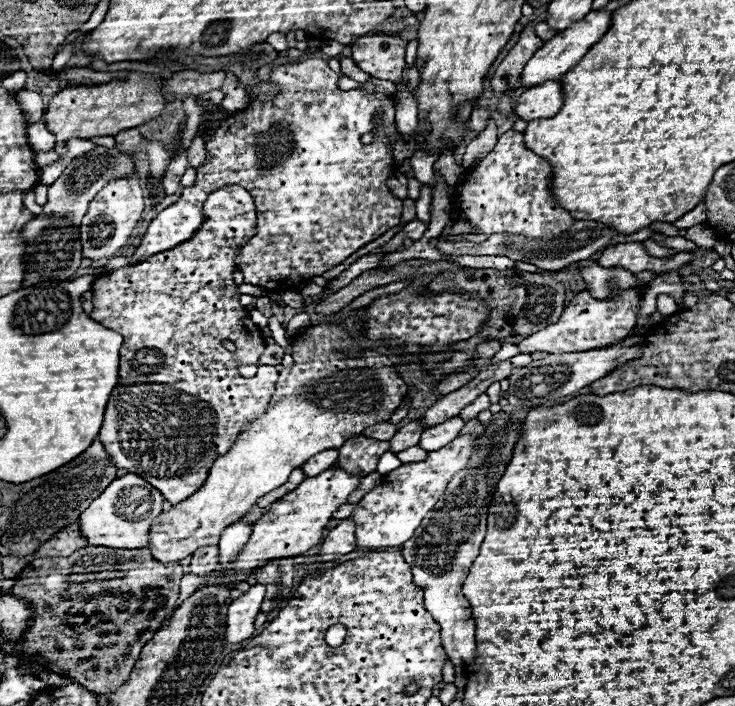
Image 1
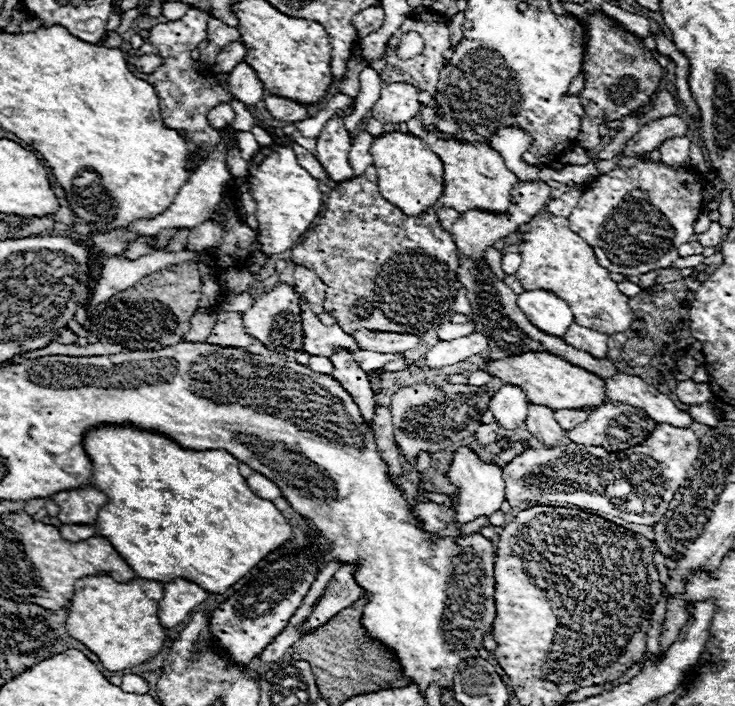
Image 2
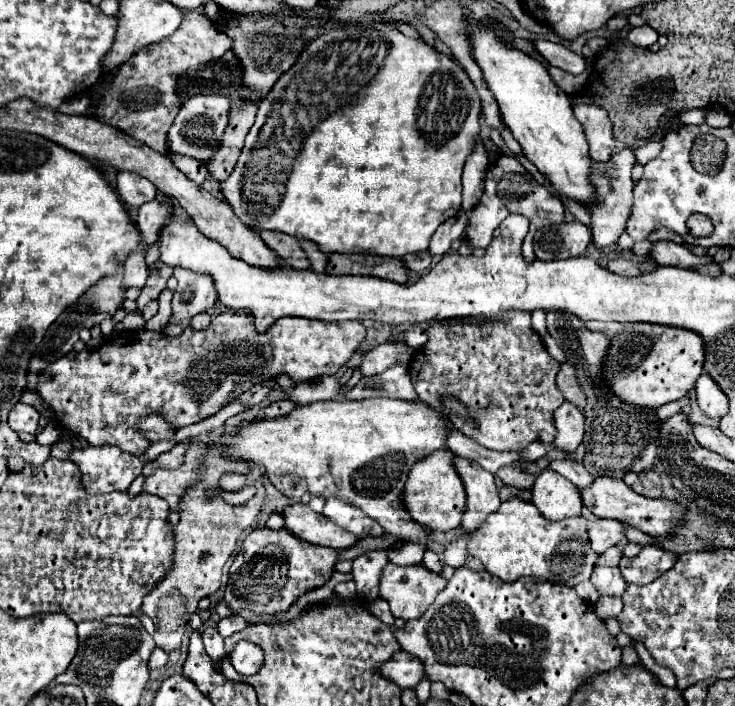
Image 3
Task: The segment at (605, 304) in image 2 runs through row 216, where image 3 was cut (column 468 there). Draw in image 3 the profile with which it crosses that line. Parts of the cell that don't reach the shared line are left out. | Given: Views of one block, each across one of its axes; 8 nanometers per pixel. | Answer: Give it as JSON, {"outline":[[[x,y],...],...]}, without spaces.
{"outline":[[[510,498],[502,502],[500,508],[492,512],[480,528],[476,528],[476,532],[452,538],[444,548],[444,564],[462,568],[470,556],[478,558],[486,572],[504,582],[512,582],[522,576],[534,576],[572,588],[590,580],[598,560],[598,554],[594,554],[588,544],[588,534],[578,530],[584,530],[584,526],[578,528],[578,520],[552,522],[546,520],[534,504]]]}

